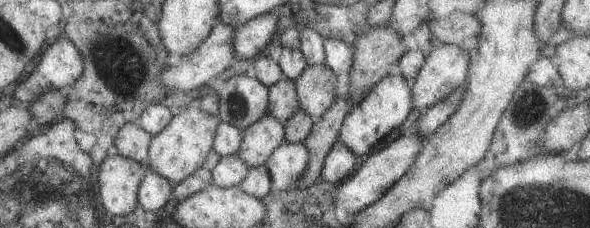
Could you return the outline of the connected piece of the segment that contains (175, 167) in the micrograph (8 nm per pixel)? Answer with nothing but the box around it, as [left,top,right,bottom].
[145,91,220,185]

